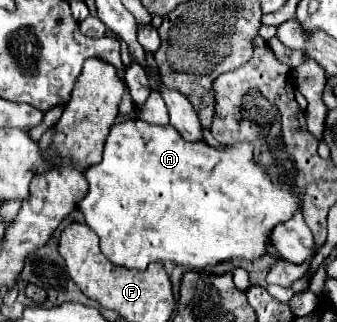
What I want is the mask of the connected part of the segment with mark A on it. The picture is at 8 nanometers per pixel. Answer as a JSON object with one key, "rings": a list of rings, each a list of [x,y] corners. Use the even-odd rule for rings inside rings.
{"rings":[[[138,118],[112,126],[102,162],[86,168],[84,178],[88,180],[88,192],[80,200],[78,210],[84,212],[86,224],[98,234],[100,250],[112,264],[136,270],[164,260],[190,270],[204,270],[210,264],[236,256],[246,260],[258,258],[270,244],[268,236],[272,228],[290,220],[300,208],[300,198],[274,186],[254,162],[250,144],[216,150],[206,142],[184,142],[174,126],[154,126]]]}

